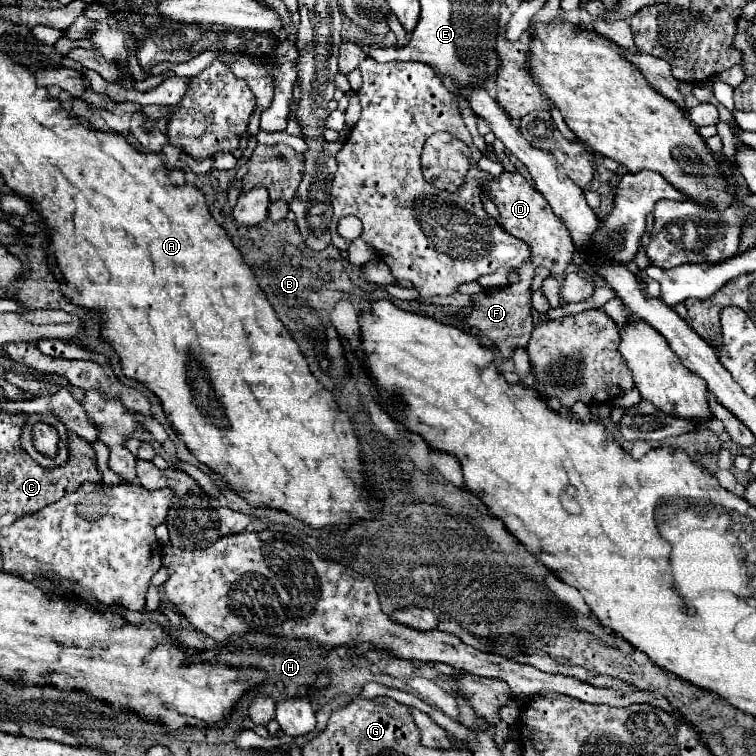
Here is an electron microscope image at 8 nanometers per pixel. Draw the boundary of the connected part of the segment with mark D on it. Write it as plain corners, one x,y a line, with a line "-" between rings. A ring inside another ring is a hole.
503,171
499,177
493,177
485,185
485,191
489,193
489,197
499,209
501,227
513,237
519,237
531,245
531,263
535,263
537,267
547,267
551,275
563,275
563,271
573,261
571,257
575,253
575,245
571,241
571,233
567,233
563,221
555,217
550,205
543,199
543,195
537,193
518,172
506,171

